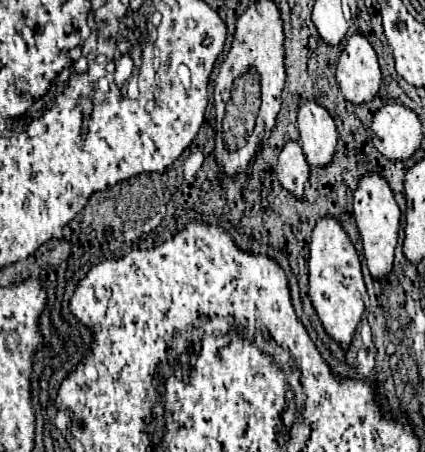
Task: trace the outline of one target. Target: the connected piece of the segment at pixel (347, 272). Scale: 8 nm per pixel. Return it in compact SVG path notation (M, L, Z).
M322 216L318 218L312 240L310 240L310 258L308 258L308 272L310 272L310 300L316 308L326 332L338 340L342 346L348 346L356 324L364 314L364 296L366 286L360 270L358 252L342 228L340 218L336 216Z

